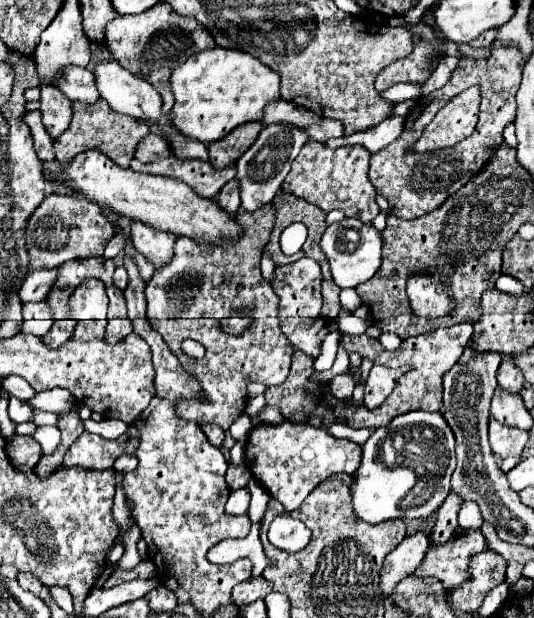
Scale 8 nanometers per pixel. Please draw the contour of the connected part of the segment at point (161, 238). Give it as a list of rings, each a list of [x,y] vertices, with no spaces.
[[[131,221],[131,241],[133,241],[133,247],[143,257],[147,257],[149,261],[153,261],[159,267],[159,265],[165,265],[171,261],[177,235],[167,233],[167,231],[159,231],[159,229],[149,227],[145,223]]]

